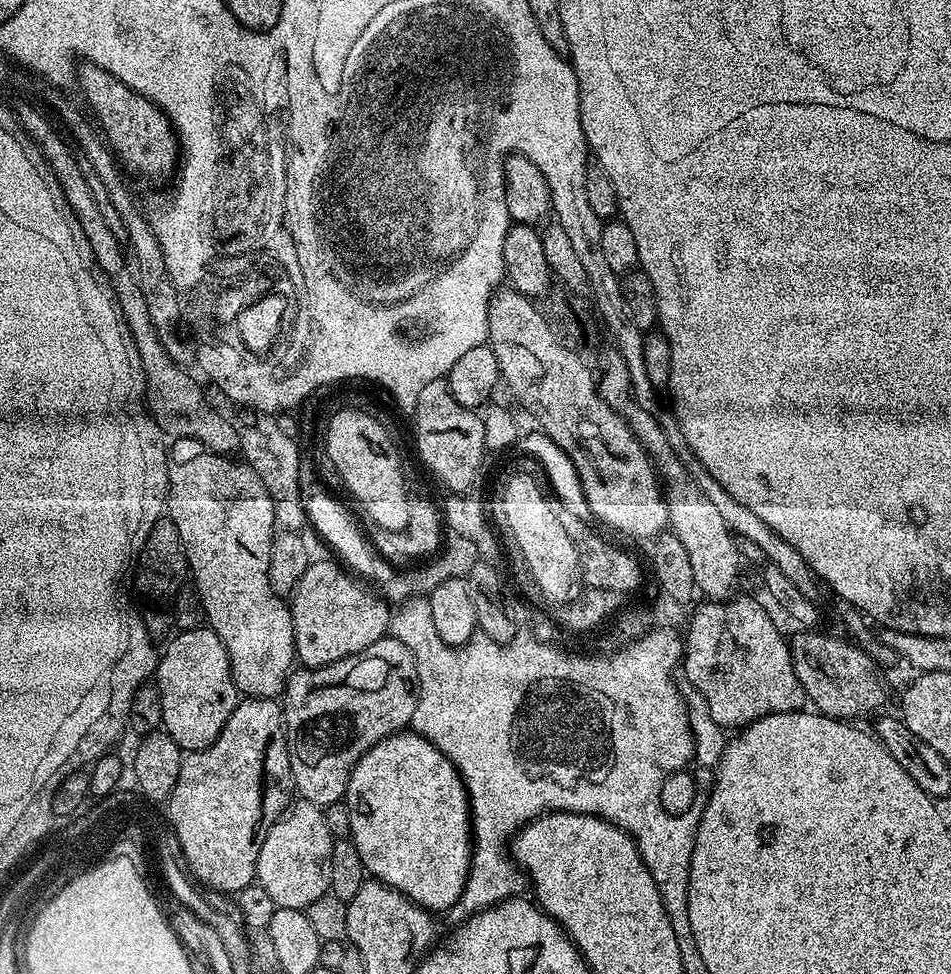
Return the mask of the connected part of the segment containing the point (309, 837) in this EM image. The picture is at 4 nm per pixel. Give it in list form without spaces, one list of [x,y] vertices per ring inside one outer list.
[[[297,799],[295,803],[264,835],[258,850],[255,883],[270,893],[277,908],[307,910],[310,902],[318,902],[318,898],[329,895],[330,854],[334,837],[330,826],[326,826],[321,805],[302,799]]]

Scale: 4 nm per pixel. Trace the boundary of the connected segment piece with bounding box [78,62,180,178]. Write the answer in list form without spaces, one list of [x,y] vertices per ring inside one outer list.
[[[87,62],[81,65],[78,68],[78,88],[80,84],[85,102],[92,107],[91,115],[117,159],[126,168],[128,166],[152,178],[162,178],[171,171],[173,173],[179,161],[180,147],[168,116],[106,70]]]

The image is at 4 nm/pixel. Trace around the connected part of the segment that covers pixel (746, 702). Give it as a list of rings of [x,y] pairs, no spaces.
[[[739,596],[719,602],[704,602],[693,616],[691,613],[686,624],[688,636],[686,632],[682,657],[682,669],[684,668],[684,676],[688,679],[687,683],[698,690],[702,698],[706,698],[706,706],[710,706],[714,722],[718,722],[725,730],[739,730],[770,714],[799,712],[806,704],[804,687],[794,674],[792,650],[786,636],[784,640],[779,626],[758,601],[751,600],[748,596]]]

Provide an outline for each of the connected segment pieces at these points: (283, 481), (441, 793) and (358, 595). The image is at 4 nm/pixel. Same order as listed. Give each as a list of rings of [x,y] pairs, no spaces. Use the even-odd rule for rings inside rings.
[[[251,413],[247,416],[246,422],[235,421],[233,423],[233,427],[238,430],[239,453],[245,463],[248,463],[255,470],[263,485],[266,486],[267,492],[276,501],[276,520],[278,522],[284,522],[284,520],[305,521],[307,516],[300,504],[300,481],[302,479],[300,458],[302,450],[298,448],[299,443],[297,439],[288,438],[278,429],[275,415],[266,414],[260,417],[257,413]],[[258,417],[263,419],[263,426],[261,426]]]
[[[405,730],[396,732],[393,736],[387,736],[382,742],[375,744],[366,754],[362,754],[360,761],[354,766],[354,770],[348,779],[346,803],[350,810],[350,837],[353,846],[364,863],[365,873],[373,880],[379,880],[381,884],[390,886],[396,892],[401,892],[413,904],[420,908],[426,908],[433,914],[439,914],[443,908],[456,908],[460,902],[460,895],[466,886],[466,878],[472,869],[472,805],[468,802],[468,787],[460,777],[460,771],[453,766],[450,758],[446,758],[424,736],[417,732]]]
[[[318,559],[312,562],[290,595],[296,660],[305,668],[330,666],[334,662],[345,660],[347,656],[357,656],[374,642],[385,639],[390,628],[389,605],[379,595],[371,596],[363,588],[365,587],[363,583],[355,584],[351,580],[353,577],[339,563],[336,564],[331,564],[328,560],[318,561]]]

